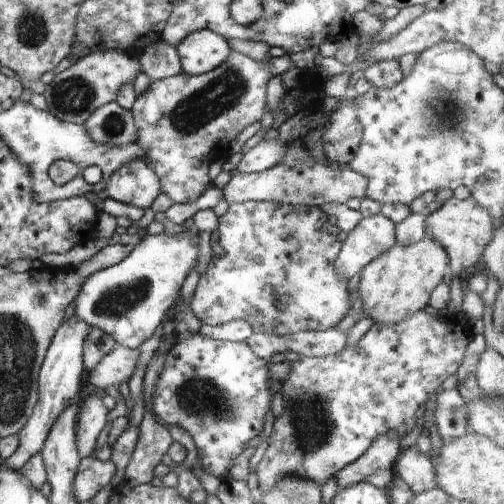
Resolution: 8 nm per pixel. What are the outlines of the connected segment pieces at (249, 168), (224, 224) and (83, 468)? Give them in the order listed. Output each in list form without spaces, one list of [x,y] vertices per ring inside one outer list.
[[[262,139],[254,148],[244,152],[237,169],[240,173],[259,173],[274,166],[284,154],[285,146],[277,140],[266,141]]]
[[[246,201],[241,203],[232,203],[226,213],[219,218],[217,226],[219,234],[219,244],[224,249],[224,255],[213,255],[208,267],[200,274],[192,302],[189,304],[194,312],[194,316],[200,320],[201,324],[217,325],[226,324],[231,320],[244,320],[248,322],[255,332],[274,333],[277,335],[292,334],[298,331],[325,331],[334,328],[344,318],[352,308],[354,294],[348,292],[347,283],[336,274],[335,262],[341,249],[341,242],[338,240],[340,229],[338,225],[332,225],[328,221],[327,214],[319,207],[309,207],[306,205],[279,205],[268,201]]]
[[[91,455],[81,459],[73,480],[72,492],[75,499],[79,503],[90,501],[101,488],[110,484],[114,473],[115,466],[111,460],[103,462]]]

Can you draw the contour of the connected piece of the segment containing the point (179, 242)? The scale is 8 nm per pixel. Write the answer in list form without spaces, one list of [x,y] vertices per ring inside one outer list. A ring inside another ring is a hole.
[[[193,227],[184,230],[179,238],[170,238],[164,233],[160,235],[145,236],[142,240],[135,241],[135,247],[128,256],[111,267],[104,267],[94,274],[85,278],[80,292],[77,293],[75,314],[91,327],[102,329],[109,334],[118,345],[137,349],[144,340],[148,340],[158,325],[165,320],[169,309],[175,304],[174,301],[180,294],[182,282],[196,266],[198,260],[198,234],[187,238],[186,233],[192,231]]]

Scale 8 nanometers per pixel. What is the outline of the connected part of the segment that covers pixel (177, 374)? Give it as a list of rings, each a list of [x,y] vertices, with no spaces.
[[[200,333],[178,341],[167,354],[153,396],[153,412],[164,424],[176,424],[192,436],[202,466],[200,473],[206,471],[219,479],[224,478],[229,474],[232,460],[246,449],[246,443],[262,434],[275,393],[270,388],[270,379],[274,378],[268,365],[252,352],[247,341],[217,341],[202,337]]]

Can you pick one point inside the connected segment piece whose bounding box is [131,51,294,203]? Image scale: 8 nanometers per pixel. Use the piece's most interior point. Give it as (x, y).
(186, 122)

